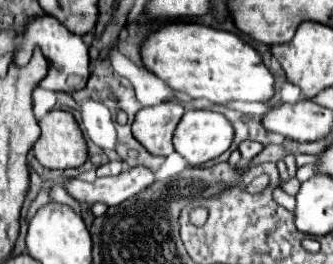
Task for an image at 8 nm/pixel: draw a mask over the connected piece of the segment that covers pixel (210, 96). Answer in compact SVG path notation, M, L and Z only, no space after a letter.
M169 23L149 35L143 43L141 57L145 67L163 79L171 89L193 99L207 99L211 103L267 103L275 95L275 79L265 67L261 55L229 31L211 29L199 23Z

